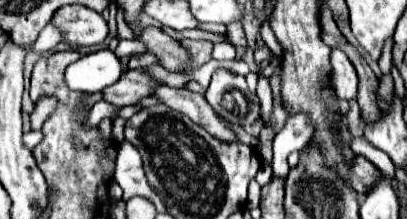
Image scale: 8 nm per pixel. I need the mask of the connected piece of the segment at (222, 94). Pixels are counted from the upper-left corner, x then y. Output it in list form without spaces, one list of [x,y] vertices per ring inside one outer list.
[[[219,68],[213,72],[211,84],[205,92],[207,102],[219,112],[225,120],[245,126],[259,120],[259,102],[251,96],[245,76],[231,70]]]

